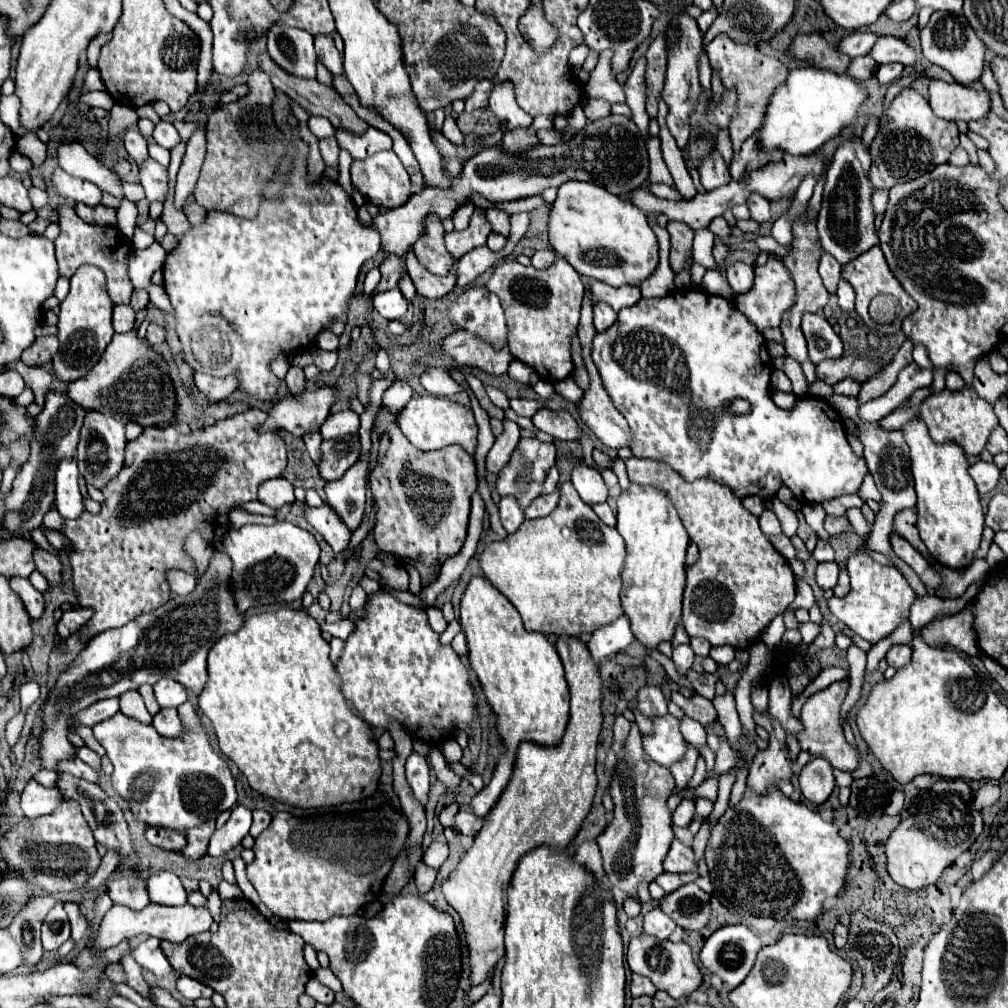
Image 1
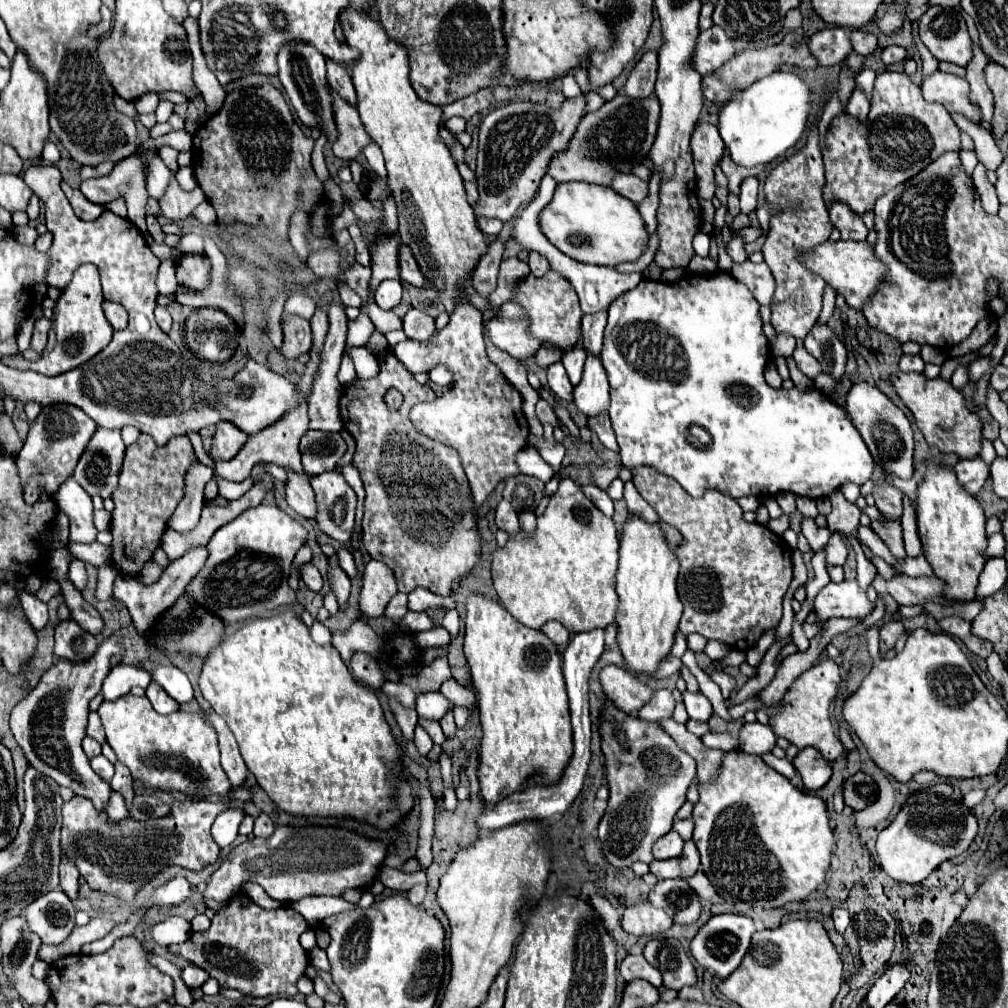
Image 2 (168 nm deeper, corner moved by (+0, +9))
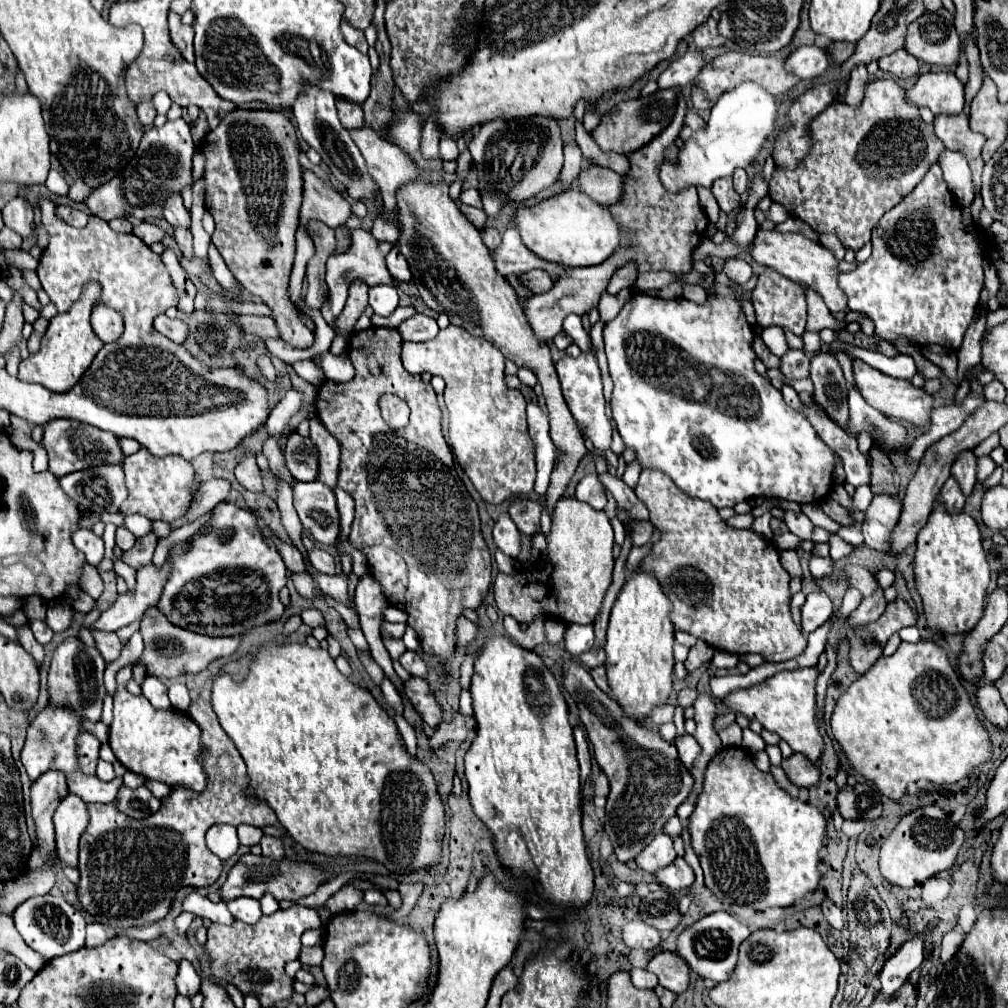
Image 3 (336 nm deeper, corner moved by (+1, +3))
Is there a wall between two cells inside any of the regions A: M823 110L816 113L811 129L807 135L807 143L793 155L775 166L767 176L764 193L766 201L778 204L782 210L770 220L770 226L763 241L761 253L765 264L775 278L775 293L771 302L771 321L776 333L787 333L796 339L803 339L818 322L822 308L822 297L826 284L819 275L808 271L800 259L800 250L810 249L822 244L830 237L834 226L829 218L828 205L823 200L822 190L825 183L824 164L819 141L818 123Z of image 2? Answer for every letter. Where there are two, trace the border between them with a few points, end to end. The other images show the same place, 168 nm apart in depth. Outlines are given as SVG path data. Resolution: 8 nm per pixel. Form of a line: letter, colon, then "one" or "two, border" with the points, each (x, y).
A: one

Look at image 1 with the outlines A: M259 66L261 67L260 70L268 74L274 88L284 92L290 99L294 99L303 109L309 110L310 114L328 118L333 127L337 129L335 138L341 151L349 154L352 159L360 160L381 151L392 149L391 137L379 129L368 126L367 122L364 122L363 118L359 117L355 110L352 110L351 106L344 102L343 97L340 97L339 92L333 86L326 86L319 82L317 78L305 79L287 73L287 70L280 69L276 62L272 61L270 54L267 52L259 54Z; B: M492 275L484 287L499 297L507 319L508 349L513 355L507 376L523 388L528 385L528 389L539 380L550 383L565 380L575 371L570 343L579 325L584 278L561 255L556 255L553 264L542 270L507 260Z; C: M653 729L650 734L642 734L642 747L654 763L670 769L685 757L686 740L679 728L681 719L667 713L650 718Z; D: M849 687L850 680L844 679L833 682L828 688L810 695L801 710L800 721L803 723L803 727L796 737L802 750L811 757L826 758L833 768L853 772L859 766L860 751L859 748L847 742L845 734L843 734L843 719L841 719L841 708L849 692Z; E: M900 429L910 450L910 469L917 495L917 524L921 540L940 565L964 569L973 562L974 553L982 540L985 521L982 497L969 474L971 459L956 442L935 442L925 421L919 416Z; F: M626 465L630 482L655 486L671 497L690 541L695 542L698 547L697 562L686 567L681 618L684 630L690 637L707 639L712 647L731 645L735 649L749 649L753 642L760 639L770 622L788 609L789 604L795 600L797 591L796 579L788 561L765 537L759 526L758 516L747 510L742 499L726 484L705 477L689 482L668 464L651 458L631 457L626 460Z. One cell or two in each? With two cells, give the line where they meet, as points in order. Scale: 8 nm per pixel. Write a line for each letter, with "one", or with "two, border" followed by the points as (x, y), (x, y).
A: two, border (370, 127), (360, 133), (350, 132), (345, 128), (337, 129)
B: two, border (513, 359), (516, 358), (526, 363), (540, 379)
C: one
D: one
E: one
F: one

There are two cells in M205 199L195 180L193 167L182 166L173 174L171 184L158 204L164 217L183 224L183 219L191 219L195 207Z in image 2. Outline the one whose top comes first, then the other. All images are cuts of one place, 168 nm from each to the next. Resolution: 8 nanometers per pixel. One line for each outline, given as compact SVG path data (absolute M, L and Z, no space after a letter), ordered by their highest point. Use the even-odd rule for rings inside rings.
M192 166L180 167L177 173L173 174L173 176L177 177L179 187L181 187L183 191L190 192L198 187L198 183L195 180L195 173L193 172Z
M172 176L171 184L158 204L164 217L183 224L183 219L191 219L195 207L205 199L201 188L197 187L190 192L183 191L179 187L177 177Z

